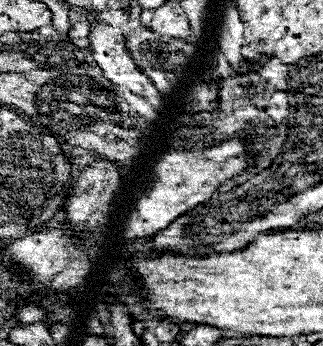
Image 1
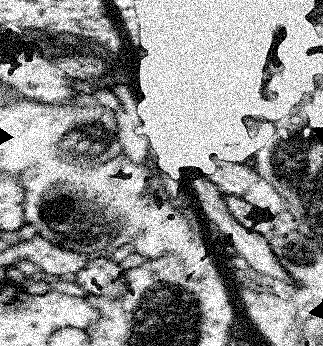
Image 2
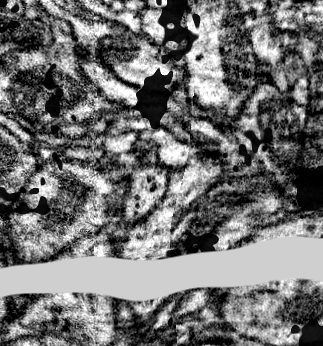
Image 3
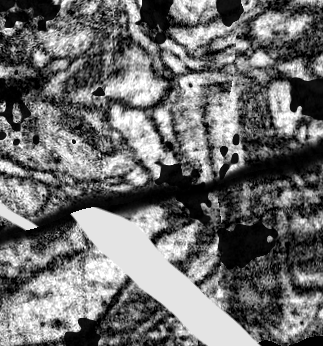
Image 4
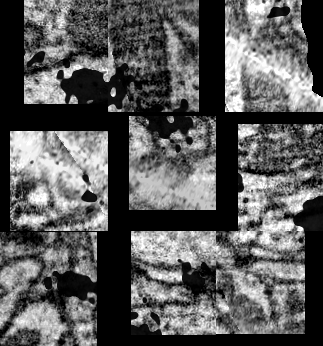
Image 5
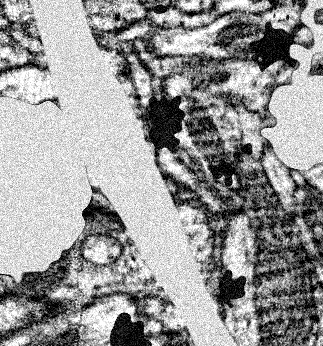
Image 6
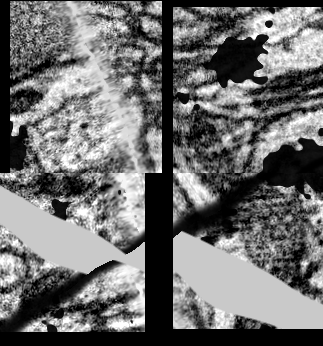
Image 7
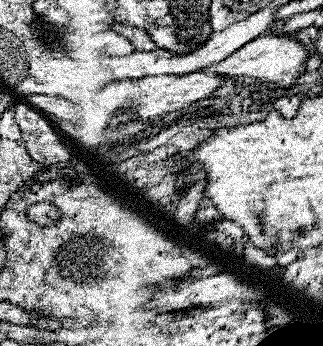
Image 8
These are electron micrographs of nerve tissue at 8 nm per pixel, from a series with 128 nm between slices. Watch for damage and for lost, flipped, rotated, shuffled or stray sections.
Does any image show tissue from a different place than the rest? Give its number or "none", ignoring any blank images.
2

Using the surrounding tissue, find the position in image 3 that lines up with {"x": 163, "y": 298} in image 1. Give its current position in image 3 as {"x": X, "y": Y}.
{"x": 186, "y": 309}

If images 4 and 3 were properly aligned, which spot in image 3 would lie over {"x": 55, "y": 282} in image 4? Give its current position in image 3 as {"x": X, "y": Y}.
{"x": 65, "y": 316}

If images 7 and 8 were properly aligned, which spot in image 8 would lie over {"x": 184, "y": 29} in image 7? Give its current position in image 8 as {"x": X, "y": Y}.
{"x": 155, "y": 50}

